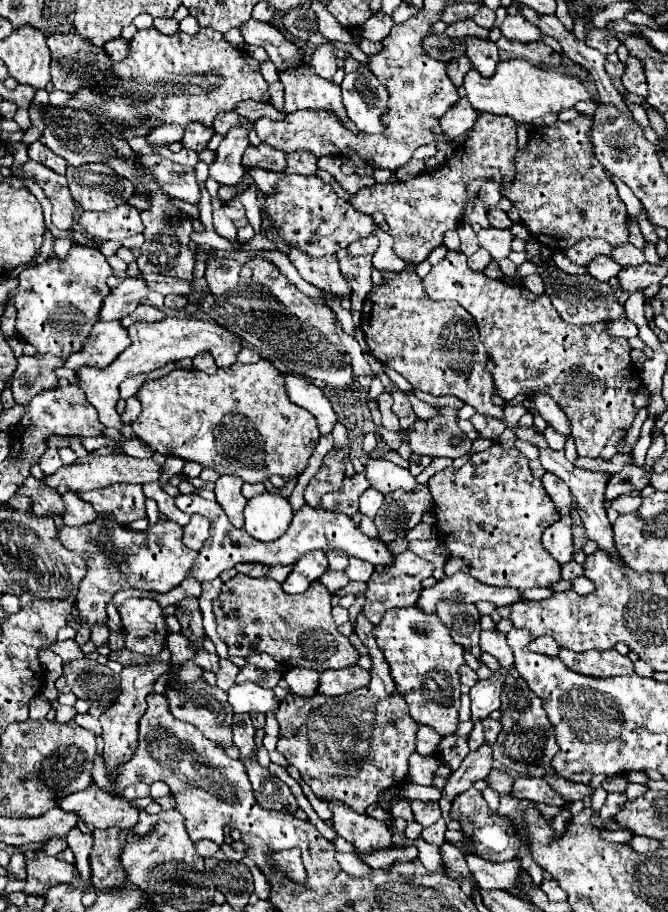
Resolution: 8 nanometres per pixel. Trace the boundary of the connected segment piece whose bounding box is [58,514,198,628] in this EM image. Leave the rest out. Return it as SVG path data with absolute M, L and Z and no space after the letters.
M98 514L96 522L88 526L82 528L64 526L62 530L58 530L58 538L68 550L82 556L86 554L88 572L80 582L76 594L76 606L78 606L78 616L90 628L94 622L106 624L104 602L108 602L118 590L138 588L138 590L168 592L184 580L188 568L194 564L198 556L194 550L182 544L182 526L170 520L160 520L144 532L134 532L128 530L126 526L102 520L102 516Z

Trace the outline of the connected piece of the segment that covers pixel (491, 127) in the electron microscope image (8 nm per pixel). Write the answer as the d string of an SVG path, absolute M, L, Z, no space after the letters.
M480 114L468 140L458 146L454 150L454 154L432 174L420 174L408 182L398 182L398 184L374 184L370 188L362 188L358 190L352 198L348 198L348 202L352 204L354 210L372 216L374 212L382 212L386 224L390 226L388 234L394 238L394 252L396 256L400 256L406 262L412 262L414 266L418 266L422 260L428 258L428 254L442 244L442 234L446 230L458 228L458 224L464 218L464 202L466 200L474 200L478 196L480 186L486 180L494 180L496 184L510 184L510 180L514 178L514 156L516 156L518 148L516 148L516 122L510 120L510 116L490 116Z

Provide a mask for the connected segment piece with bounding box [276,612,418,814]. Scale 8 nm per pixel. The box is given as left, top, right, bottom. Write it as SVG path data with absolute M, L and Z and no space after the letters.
M360 612L354 628L358 638L370 650L370 684L336 698L322 694L302 698L288 692L276 712L276 720L280 724L276 750L300 772L302 780L316 796L342 800L354 812L364 814L370 804L380 800L384 790L406 778L408 758L416 752L414 740L418 724L410 720L410 712L406 712L406 702L398 696L384 654L370 636L374 624L370 624L370 620Z

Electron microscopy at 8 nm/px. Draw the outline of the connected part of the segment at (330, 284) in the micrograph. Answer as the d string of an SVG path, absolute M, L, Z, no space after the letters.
M288 246L288 260L294 264L294 268L300 272L304 280L314 284L316 288L330 292L338 298L350 296L350 286L342 278L338 270L338 258L336 256L324 256L314 260L312 256L306 256L300 248L290 248Z

